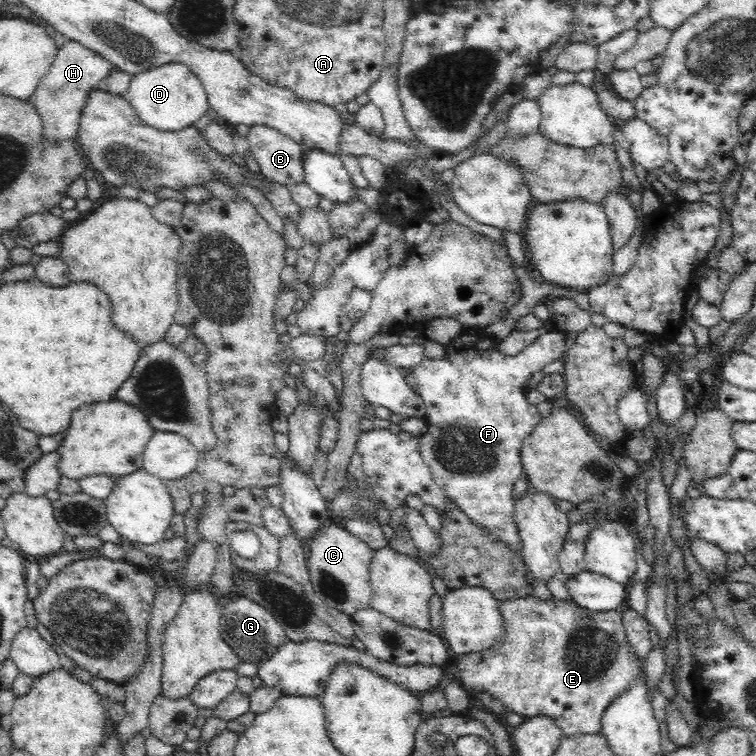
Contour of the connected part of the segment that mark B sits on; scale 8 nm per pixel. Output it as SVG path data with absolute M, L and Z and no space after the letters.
M263 123L250 126L247 145L262 176L281 184L302 184L304 154L299 143Z

